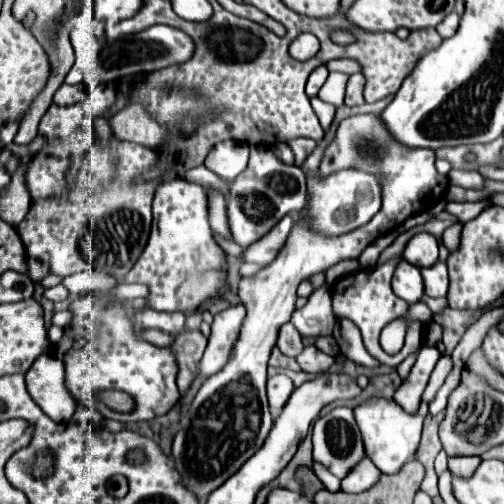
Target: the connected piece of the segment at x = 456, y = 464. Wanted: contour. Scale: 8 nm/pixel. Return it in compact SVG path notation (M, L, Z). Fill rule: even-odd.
M452 456L452 458L448 458L450 470L458 476L470 476L478 464L480 464L478 456Z

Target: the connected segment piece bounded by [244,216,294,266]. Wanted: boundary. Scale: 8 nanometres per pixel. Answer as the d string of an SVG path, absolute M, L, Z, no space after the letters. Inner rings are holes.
M286 216L276 228L272 228L266 234L266 238L254 242L244 250L244 262L256 262L260 266L268 266L276 258L276 254L284 248L292 226L294 226L292 216Z

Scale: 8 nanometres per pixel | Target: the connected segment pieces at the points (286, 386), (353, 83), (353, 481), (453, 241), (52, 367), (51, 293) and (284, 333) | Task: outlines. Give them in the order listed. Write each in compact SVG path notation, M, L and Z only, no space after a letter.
M278 374L274 378L268 378L268 402L270 402L270 412L274 418L284 408L292 390L294 390L294 386L292 386L292 380L288 376Z
M356 72L356 74L352 74L350 80L348 80L344 104L346 104L346 106L360 106L360 104L364 104L362 90L364 90L364 76L362 76L360 72Z
M364 458L344 480L342 480L342 490L344 492L354 492L360 494L364 490L370 490L378 480L382 472L372 464L370 458Z
M456 222L456 224L452 224L452 226L444 232L442 244L448 248L448 252L454 252L454 250L460 246L460 230L462 230L462 224Z
M42 354L28 370L26 386L34 402L54 422L68 422L72 418L76 400L64 386L64 362L60 358Z
M58 284L58 286L54 286L54 288L46 288L46 292L44 292L44 296L48 298L48 300L52 300L52 302L62 302L62 300L66 300L68 298L68 288L64 286L64 284Z
M288 322L288 324L284 324L282 328L280 328L280 334L278 334L278 344L276 344L278 348L280 348L280 352L282 354L286 354L286 356L292 356L292 358L296 358L302 350L304 350L304 344L302 344L302 336L298 334L298 330Z

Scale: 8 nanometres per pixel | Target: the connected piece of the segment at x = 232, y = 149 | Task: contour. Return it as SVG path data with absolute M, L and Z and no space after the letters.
M234 140L218 142L206 156L204 166L222 176L224 180L232 182L248 166L248 144Z

